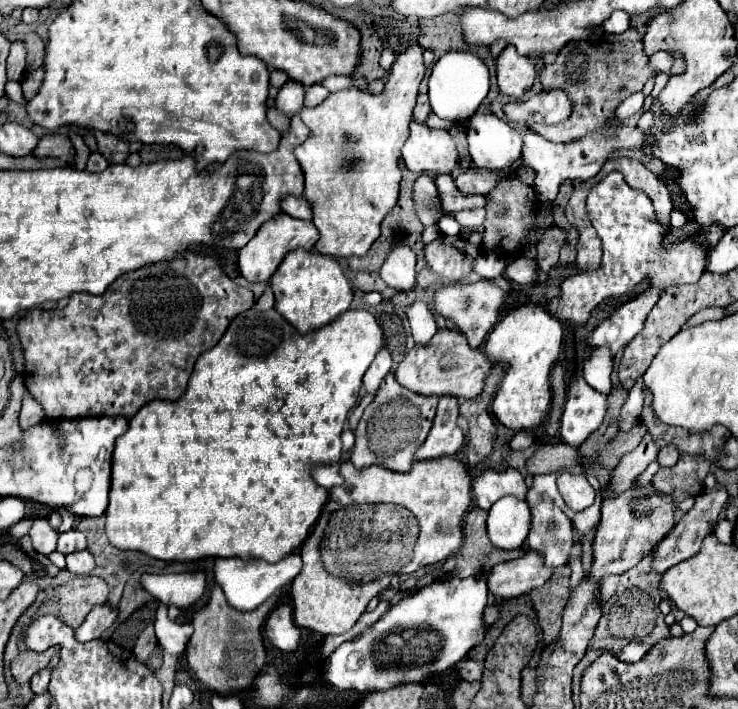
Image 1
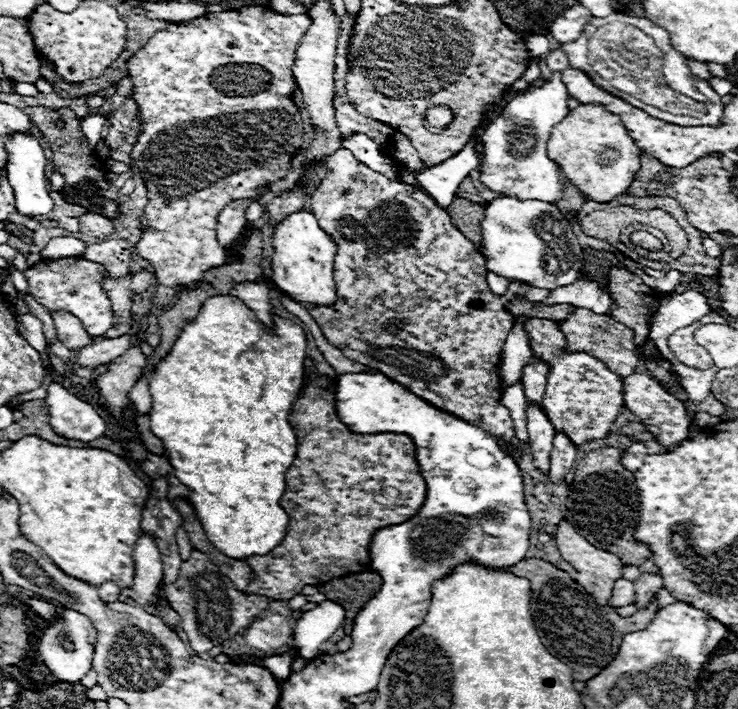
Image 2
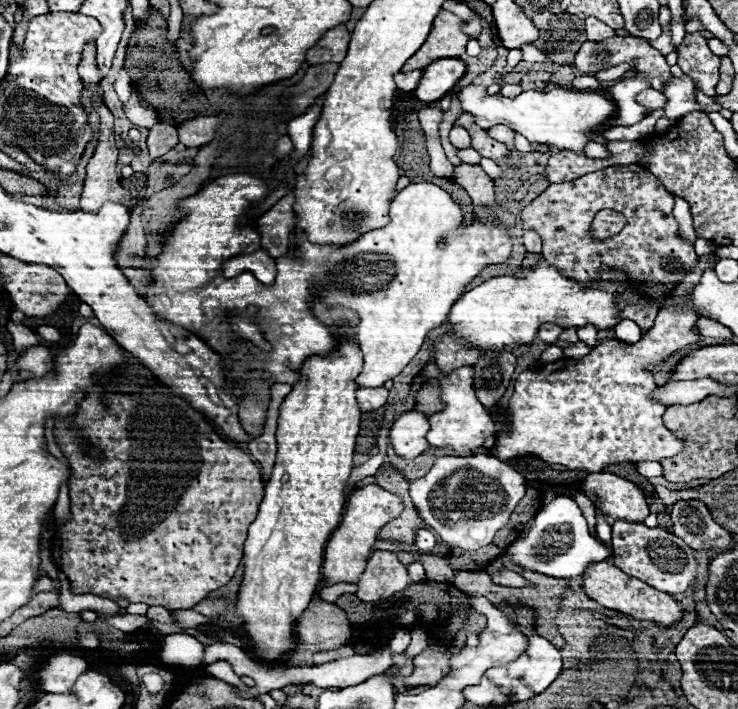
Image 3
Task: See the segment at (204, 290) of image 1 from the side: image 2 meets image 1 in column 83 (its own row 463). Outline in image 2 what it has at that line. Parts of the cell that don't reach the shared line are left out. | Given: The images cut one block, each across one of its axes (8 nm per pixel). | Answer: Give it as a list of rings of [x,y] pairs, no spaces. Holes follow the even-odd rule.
[[[318,378],[310,382],[302,396],[294,402],[290,424],[298,436],[298,452],[292,468],[286,474],[286,490],[280,500],[290,522],[284,540],[266,556],[246,558],[254,570],[254,580],[248,594],[262,594],[274,600],[290,600],[300,594],[302,586],[320,586],[332,578],[364,572],[370,568],[370,542],[376,530],[400,524],[412,518],[426,496],[426,482],[418,470],[416,446],[406,434],[356,434],[344,426],[334,408],[334,382]]]

